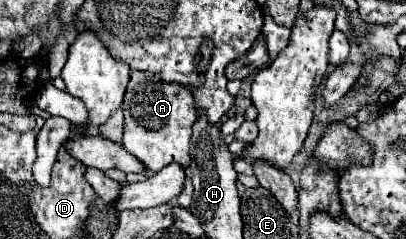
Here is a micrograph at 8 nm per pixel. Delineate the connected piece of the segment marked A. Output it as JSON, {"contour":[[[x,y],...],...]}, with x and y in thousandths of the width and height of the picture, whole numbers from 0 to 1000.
{"contour":[[[325,301],[300,460],[310,494],[305,619],[360,695],[365,728],[384,728],[424,678],[448,686],[448,703],[468,695],[468,536],[488,485],[478,477],[478,410],[463,368],[443,351],[399,351],[389,318]]]}

